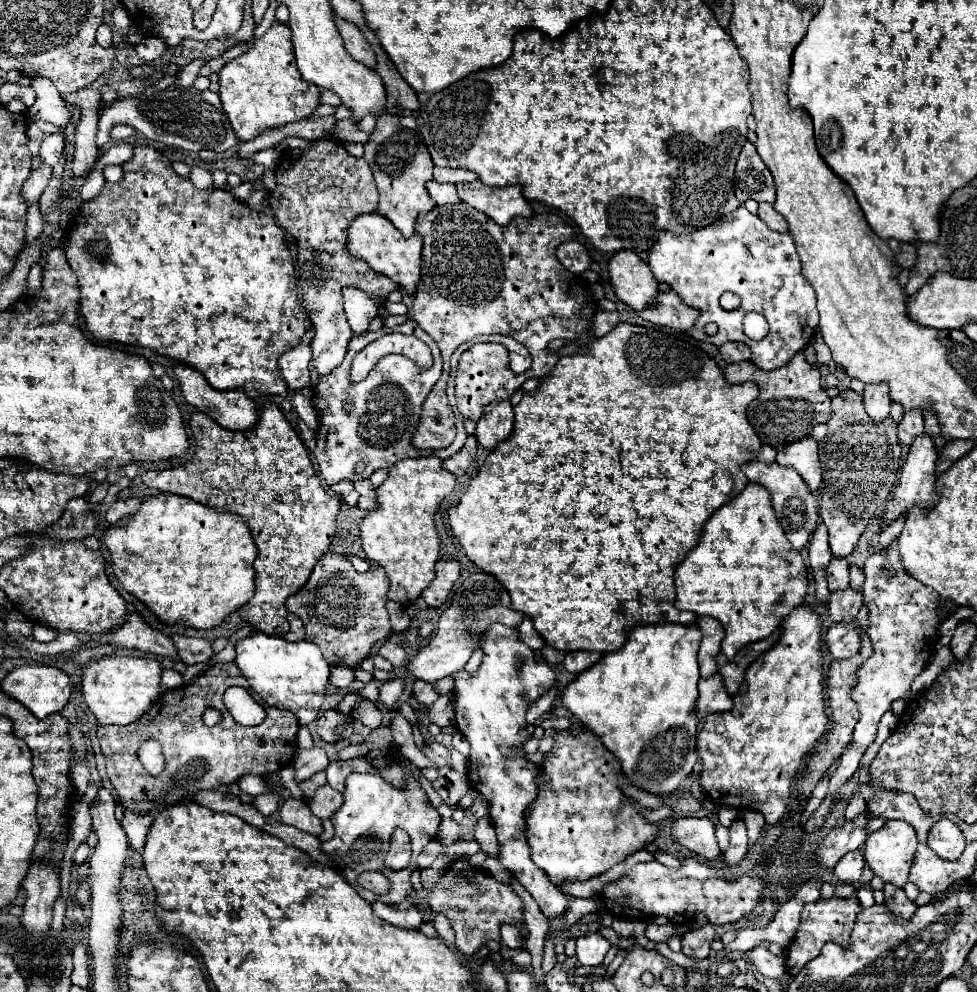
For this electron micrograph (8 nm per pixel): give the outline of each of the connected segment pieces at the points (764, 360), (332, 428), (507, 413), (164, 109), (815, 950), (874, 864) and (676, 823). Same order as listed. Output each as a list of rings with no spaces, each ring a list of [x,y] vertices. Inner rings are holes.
[[[738,206],[724,224],[710,224],[690,234],[662,232],[648,254],[648,266],[658,282],[666,282],[688,306],[702,312],[694,328],[688,330],[690,336],[716,346],[722,346],[726,340],[740,340],[750,346],[750,360],[762,370],[788,364],[790,356],[802,350],[818,328],[814,288],[802,276],[802,264],[792,236],[770,230],[744,206]],[[726,290],[742,298],[740,308],[724,310],[720,306],[718,298]],[[748,312],[760,312],[770,324],[770,332],[762,340],[752,340],[744,334],[742,320]],[[708,322],[718,324],[714,336],[704,332]]]
[[[408,320],[400,326],[390,328],[390,330],[384,328],[380,332],[366,334],[366,340],[370,336],[378,338],[378,336],[382,336],[382,332],[402,332],[402,334],[412,334],[416,338],[422,338],[422,342],[432,350],[434,366],[420,372],[420,368],[410,358],[400,356],[400,354],[390,354],[390,356],[384,356],[382,360],[378,360],[378,364],[370,370],[370,374],[362,382],[352,382],[350,380],[350,364],[352,364],[352,358],[356,356],[356,352],[362,350],[362,346],[358,346],[352,350],[348,348],[344,362],[338,368],[334,368],[332,372],[318,378],[318,382],[314,386],[314,396],[312,396],[314,408],[318,412],[318,422],[320,422],[320,428],[316,432],[314,456],[316,456],[320,474],[326,480],[326,484],[334,484],[334,482],[340,482],[344,478],[352,480],[352,482],[356,482],[360,478],[364,480],[364,478],[370,478],[370,474],[374,470],[390,468],[396,462],[406,460],[406,458],[420,458],[420,456],[434,454],[438,458],[446,460],[454,452],[458,452],[462,448],[462,444],[466,442],[468,434],[464,430],[462,416],[456,414],[456,418],[460,418],[460,420],[456,420],[458,434],[456,434],[454,446],[448,446],[448,448],[442,448],[436,452],[416,450],[410,446],[410,436],[416,432],[422,402],[430,394],[432,386],[440,380],[442,356],[440,356],[438,346],[434,344],[434,340],[414,320]],[[346,398],[354,400],[354,412],[352,414],[344,412],[344,400]],[[360,460],[366,462],[366,468],[362,472],[356,472],[356,464]]]
[[[508,400],[490,402],[476,424],[478,442],[488,450],[496,448],[500,442],[504,442],[512,434],[512,420],[514,420],[514,412]]]
[[[194,86],[188,88],[166,88],[160,92],[154,92],[152,96],[120,96],[110,104],[104,104],[100,108],[98,118],[98,132],[96,132],[96,144],[98,148],[104,148],[110,142],[110,130],[118,124],[130,124],[138,132],[142,132],[146,138],[154,142],[162,142],[166,146],[176,146],[192,152],[200,152],[204,148],[224,152],[224,146],[234,146],[236,136],[230,128],[228,116],[222,110],[222,102],[218,94],[210,90],[196,90]]]
[[[832,896],[828,900],[820,898],[812,904],[806,904],[804,910],[802,910],[802,918],[800,918],[800,926],[798,926],[798,932],[792,940],[792,944],[788,946],[788,960],[786,960],[786,966],[788,966],[788,972],[794,976],[800,972],[800,968],[812,960],[814,956],[820,954],[822,946],[832,940],[832,942],[838,942],[838,944],[844,944],[848,938],[850,938],[850,932],[854,928],[854,920],[856,920],[856,914],[858,914],[858,908],[860,908],[860,902],[856,896],[852,898],[838,898],[838,896]]]
[[[888,820],[878,832],[872,832],[864,844],[864,858],[870,870],[884,882],[902,888],[908,882],[912,856],[918,838],[904,820]]]
[[[706,816],[702,818],[678,818],[672,820],[672,840],[680,842],[682,846],[686,846],[688,850],[692,850],[694,854],[706,858],[706,860],[714,860],[720,854],[716,836],[714,836],[714,822]]]

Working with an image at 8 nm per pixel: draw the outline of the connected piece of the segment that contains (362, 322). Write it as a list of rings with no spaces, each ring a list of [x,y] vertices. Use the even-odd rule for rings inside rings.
[[[350,288],[344,292],[344,312],[350,322],[352,334],[362,336],[368,332],[368,324],[374,316],[378,316],[378,306],[366,294]]]

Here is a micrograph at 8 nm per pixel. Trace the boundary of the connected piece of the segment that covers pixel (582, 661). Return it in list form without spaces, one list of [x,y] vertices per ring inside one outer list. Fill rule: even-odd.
[[[574,650],[574,652],[568,652],[566,658],[564,658],[564,666],[568,672],[572,674],[578,674],[586,668],[590,668],[590,664],[596,664],[600,660],[600,652],[584,652],[584,650]]]

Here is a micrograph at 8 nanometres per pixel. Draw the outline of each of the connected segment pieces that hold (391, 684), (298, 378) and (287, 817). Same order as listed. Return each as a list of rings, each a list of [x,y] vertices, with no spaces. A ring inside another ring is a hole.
[[[404,678],[388,680],[380,688],[380,702],[384,704],[384,708],[394,708],[396,702],[400,700],[402,692],[404,692]]]
[[[298,344],[278,356],[278,368],[290,390],[302,390],[310,386],[310,348],[308,344]]]
[[[286,798],[284,804],[280,806],[280,818],[284,824],[294,826],[294,828],[314,834],[314,836],[320,836],[324,832],[322,820],[318,816],[314,816],[308,802],[300,800],[300,798]]]

